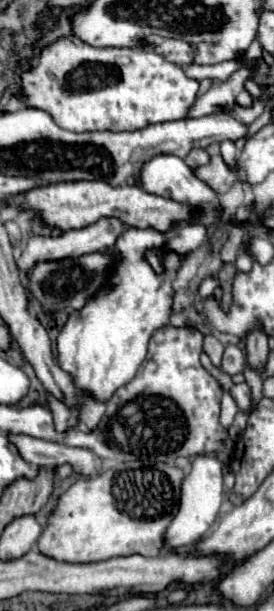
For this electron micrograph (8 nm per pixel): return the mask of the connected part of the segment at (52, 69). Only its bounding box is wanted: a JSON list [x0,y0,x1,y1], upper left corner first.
[22,39,200,131]

